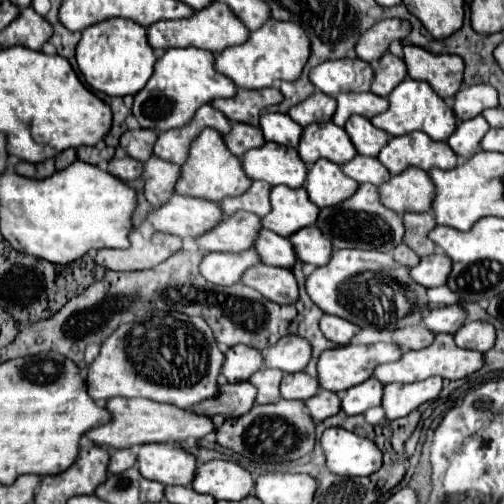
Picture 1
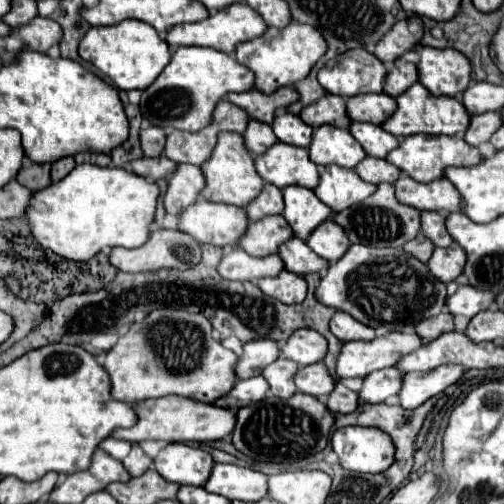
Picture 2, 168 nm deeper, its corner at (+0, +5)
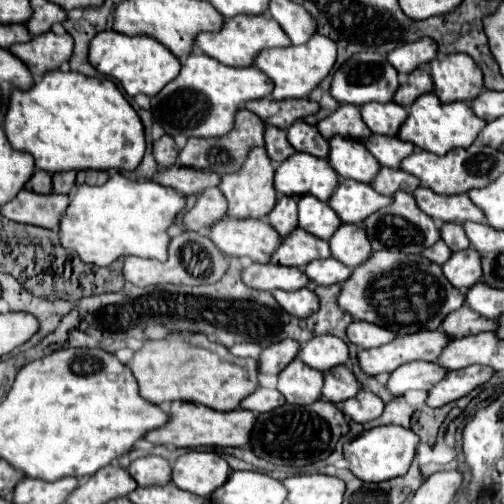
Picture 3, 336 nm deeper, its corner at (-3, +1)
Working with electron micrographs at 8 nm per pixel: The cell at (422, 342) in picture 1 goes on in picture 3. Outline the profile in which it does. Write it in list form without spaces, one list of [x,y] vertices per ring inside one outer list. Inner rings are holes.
[[[466,305],[460,307],[458,311],[452,311],[444,321],[442,321],[442,331],[450,339],[454,337],[466,337],[466,335],[476,335],[480,331],[492,331],[496,327],[494,319],[486,319]]]

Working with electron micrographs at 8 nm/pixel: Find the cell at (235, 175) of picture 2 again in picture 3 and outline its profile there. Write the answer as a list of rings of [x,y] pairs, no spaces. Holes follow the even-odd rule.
[[[254,147],[248,153],[248,159],[244,161],[244,167],[240,167],[240,171],[220,177],[218,187],[228,201],[228,215],[240,217],[240,219],[246,219],[246,217],[262,219],[262,217],[266,217],[276,203],[276,189],[272,185],[272,179],[274,179],[274,167],[266,155],[266,149]]]

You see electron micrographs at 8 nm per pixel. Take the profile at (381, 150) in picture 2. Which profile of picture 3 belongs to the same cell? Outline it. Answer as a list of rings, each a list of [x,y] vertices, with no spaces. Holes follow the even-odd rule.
[[[372,135],[364,141],[366,149],[378,159],[380,165],[398,169],[400,161],[414,151],[414,145],[408,141],[400,141],[398,137],[390,135]]]

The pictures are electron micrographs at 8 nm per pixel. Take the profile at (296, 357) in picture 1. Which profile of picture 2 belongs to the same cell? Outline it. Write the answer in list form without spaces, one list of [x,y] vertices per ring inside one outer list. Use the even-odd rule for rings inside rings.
[[[313,329],[295,331],[287,343],[281,345],[281,355],[303,365],[313,365],[323,361],[327,355],[327,339]]]

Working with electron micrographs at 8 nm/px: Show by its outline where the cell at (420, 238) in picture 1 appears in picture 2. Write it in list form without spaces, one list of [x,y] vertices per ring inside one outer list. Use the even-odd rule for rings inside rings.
[[[423,211],[421,213],[421,223],[423,223],[423,235],[433,239],[437,247],[451,247],[455,241],[451,235],[447,235],[445,227],[445,217],[433,211]]]

